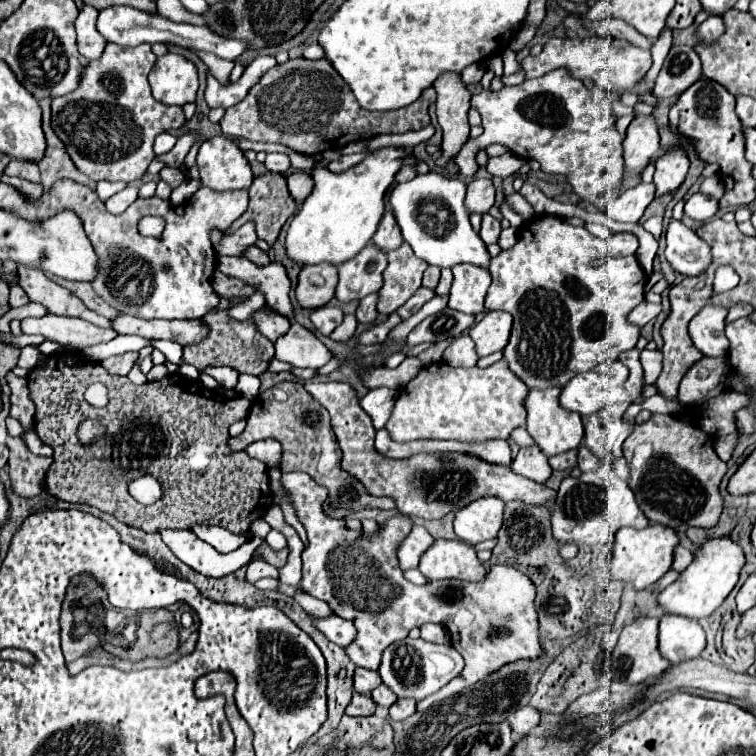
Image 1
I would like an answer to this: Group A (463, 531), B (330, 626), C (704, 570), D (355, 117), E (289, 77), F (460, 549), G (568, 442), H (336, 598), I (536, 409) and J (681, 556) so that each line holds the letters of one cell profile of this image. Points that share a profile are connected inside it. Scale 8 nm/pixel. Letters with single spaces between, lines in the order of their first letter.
A
B
C
D E
F
G I
H
J

